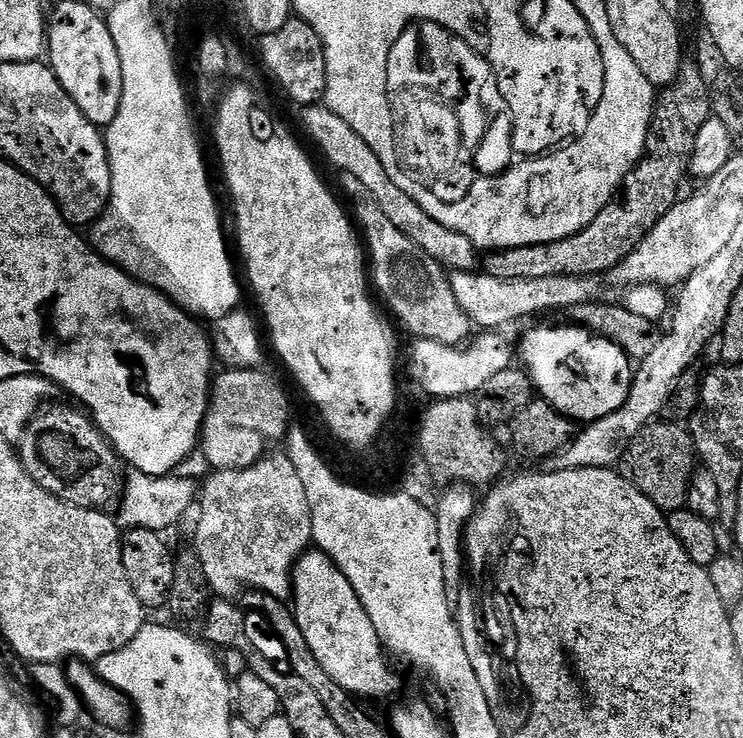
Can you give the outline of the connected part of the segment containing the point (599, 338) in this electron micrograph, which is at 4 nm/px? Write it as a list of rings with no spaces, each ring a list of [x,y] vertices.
[[[563,323],[540,324],[521,338],[520,348],[518,344],[518,360],[531,378],[533,389],[576,422],[591,422],[613,414],[630,394],[633,361],[599,332]]]

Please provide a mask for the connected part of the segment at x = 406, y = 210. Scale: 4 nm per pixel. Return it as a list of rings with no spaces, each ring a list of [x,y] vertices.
[[[308,106],[303,112],[304,128],[308,131],[309,138],[320,147],[321,154],[340,174],[358,178],[358,182],[366,186],[370,198],[374,198],[382,214],[386,214],[386,218],[390,218],[390,222],[394,222],[394,226],[398,226],[398,230],[402,230],[402,234],[406,234],[406,238],[410,238],[414,246],[434,258],[449,273],[468,272],[475,264],[477,267],[478,249],[470,242],[470,238],[466,238],[466,234],[458,234],[458,230],[442,226],[442,222],[434,222],[434,218],[430,218],[430,214],[426,214],[426,210],[422,210],[422,206],[418,206],[418,202],[414,202],[410,194],[398,190],[390,174],[386,174],[386,169],[382,167],[382,162],[378,162],[374,150],[370,150],[370,146],[366,146],[366,142],[362,142],[358,134],[354,134],[353,128],[347,122],[342,122],[342,118],[338,118],[338,114],[334,114],[326,106]]]

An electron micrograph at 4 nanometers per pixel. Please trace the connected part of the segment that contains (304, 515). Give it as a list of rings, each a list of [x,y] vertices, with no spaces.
[[[265,454],[260,457],[258,462],[254,462],[245,468],[234,468],[232,470],[216,470],[211,473],[209,478],[198,492],[198,509],[200,517],[196,520],[196,545],[194,551],[200,560],[200,569],[206,576],[209,589],[220,598],[236,598],[245,590],[262,591],[272,595],[278,600],[287,601],[292,595],[292,569],[296,566],[296,561],[309,551],[312,539],[312,519],[310,518],[310,502],[306,502],[306,489],[302,486],[302,478],[298,478],[298,470],[294,470],[294,462],[290,462],[287,454],[272,456]]]

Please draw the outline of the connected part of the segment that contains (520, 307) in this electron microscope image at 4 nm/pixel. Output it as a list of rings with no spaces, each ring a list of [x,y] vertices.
[[[479,274],[474,280],[474,298],[460,297],[459,305],[466,318],[480,330],[504,330],[507,324],[523,316],[536,316],[539,312],[558,312],[570,306],[582,306],[597,299],[595,283],[587,276],[559,276],[558,278],[518,278],[503,280]]]

